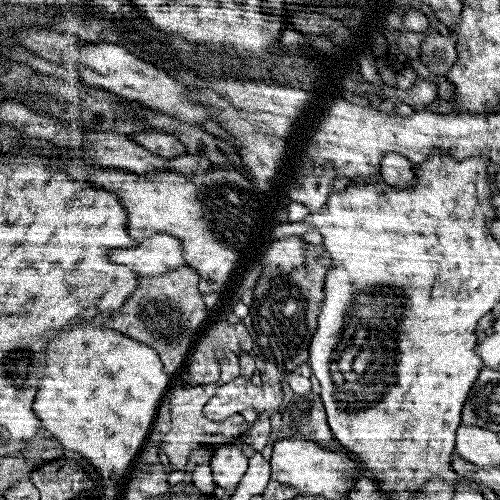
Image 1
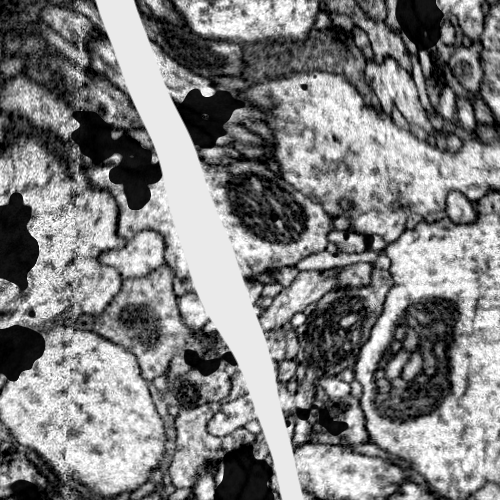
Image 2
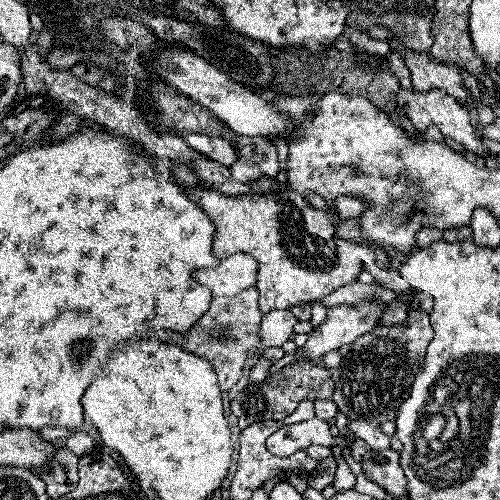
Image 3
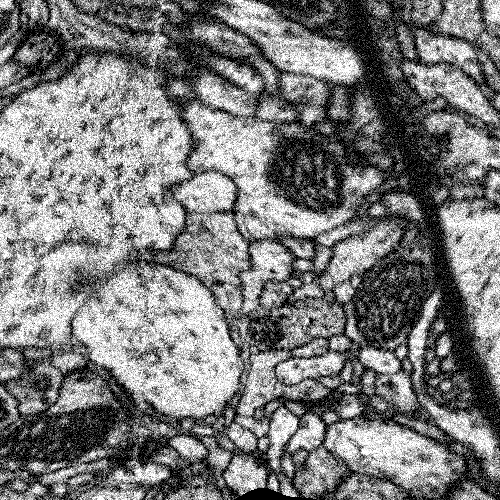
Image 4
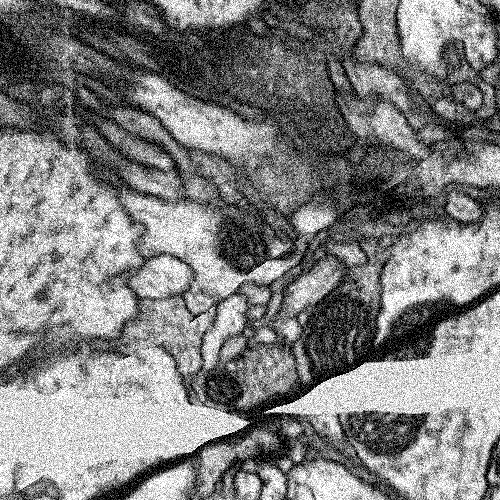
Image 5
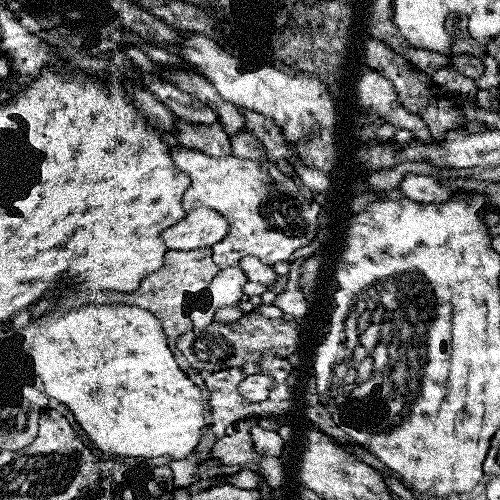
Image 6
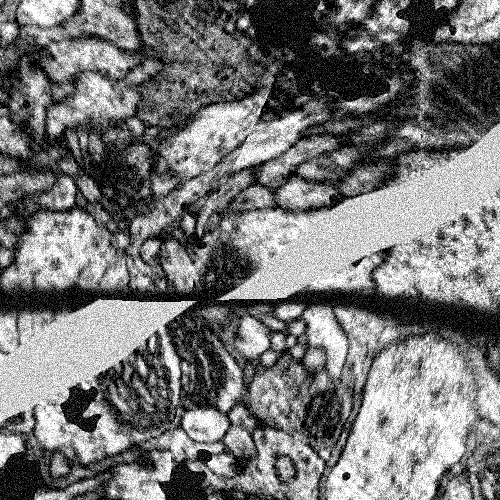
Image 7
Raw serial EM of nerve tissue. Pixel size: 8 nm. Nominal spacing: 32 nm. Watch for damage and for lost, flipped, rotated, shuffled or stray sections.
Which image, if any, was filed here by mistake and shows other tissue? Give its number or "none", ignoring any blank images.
none

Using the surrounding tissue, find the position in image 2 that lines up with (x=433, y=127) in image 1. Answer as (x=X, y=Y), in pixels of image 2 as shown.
(x=481, y=159)

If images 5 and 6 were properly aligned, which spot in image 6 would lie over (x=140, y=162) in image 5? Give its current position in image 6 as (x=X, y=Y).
(x=187, y=117)

